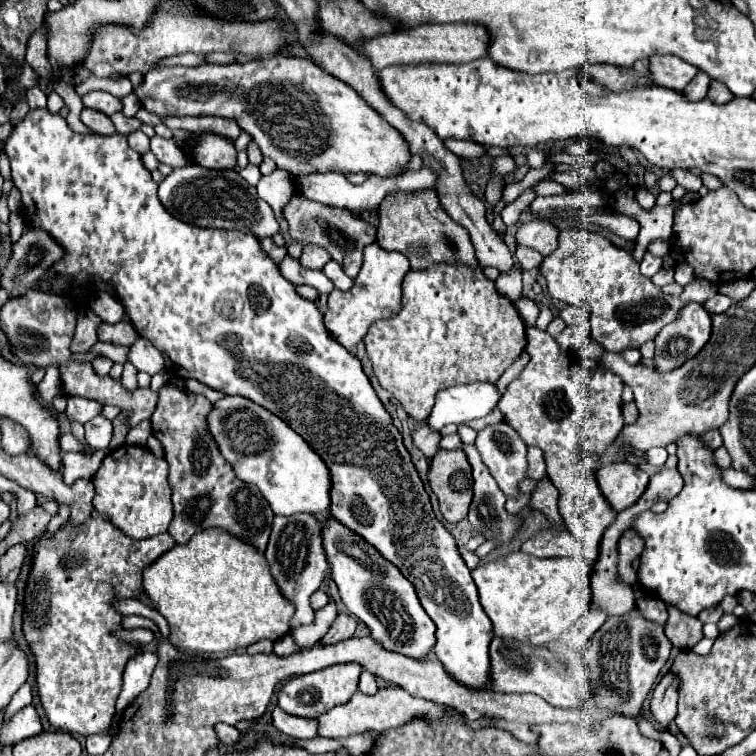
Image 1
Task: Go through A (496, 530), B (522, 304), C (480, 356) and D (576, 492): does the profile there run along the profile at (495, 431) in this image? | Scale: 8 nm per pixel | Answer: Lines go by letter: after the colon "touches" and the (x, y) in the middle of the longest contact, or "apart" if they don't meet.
A: touches (489, 471)
B: apart
C: apart
D: touches (515, 432)

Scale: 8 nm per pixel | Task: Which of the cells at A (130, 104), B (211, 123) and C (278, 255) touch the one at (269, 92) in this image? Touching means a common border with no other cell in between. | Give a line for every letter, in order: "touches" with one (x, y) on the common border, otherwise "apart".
A: touches (138, 97)
B: touches (207, 115)
C: apart

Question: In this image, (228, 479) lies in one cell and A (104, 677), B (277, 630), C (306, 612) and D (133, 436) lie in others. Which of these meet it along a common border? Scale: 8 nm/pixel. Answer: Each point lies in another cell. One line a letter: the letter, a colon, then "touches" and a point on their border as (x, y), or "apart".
A: touches (172, 537)
B: touches (229, 534)
C: touches (269, 535)
D: touches (151, 426)

